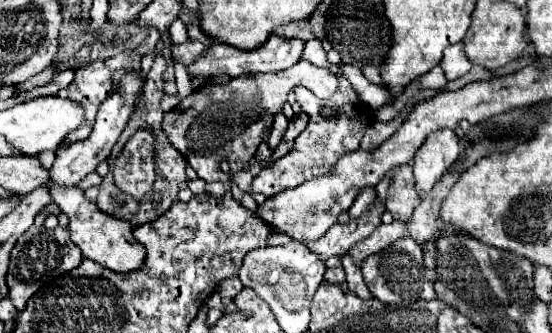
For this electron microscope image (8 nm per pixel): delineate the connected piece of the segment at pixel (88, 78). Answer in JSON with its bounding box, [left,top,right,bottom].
[58,51,138,143]

